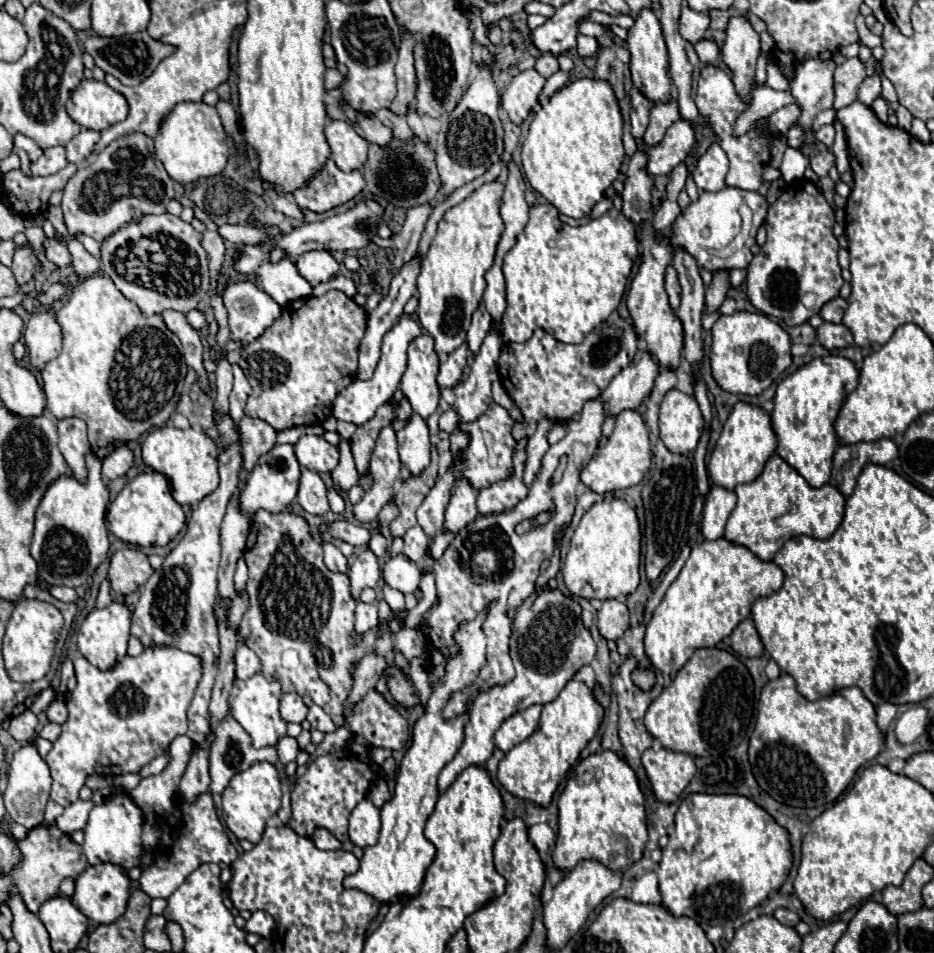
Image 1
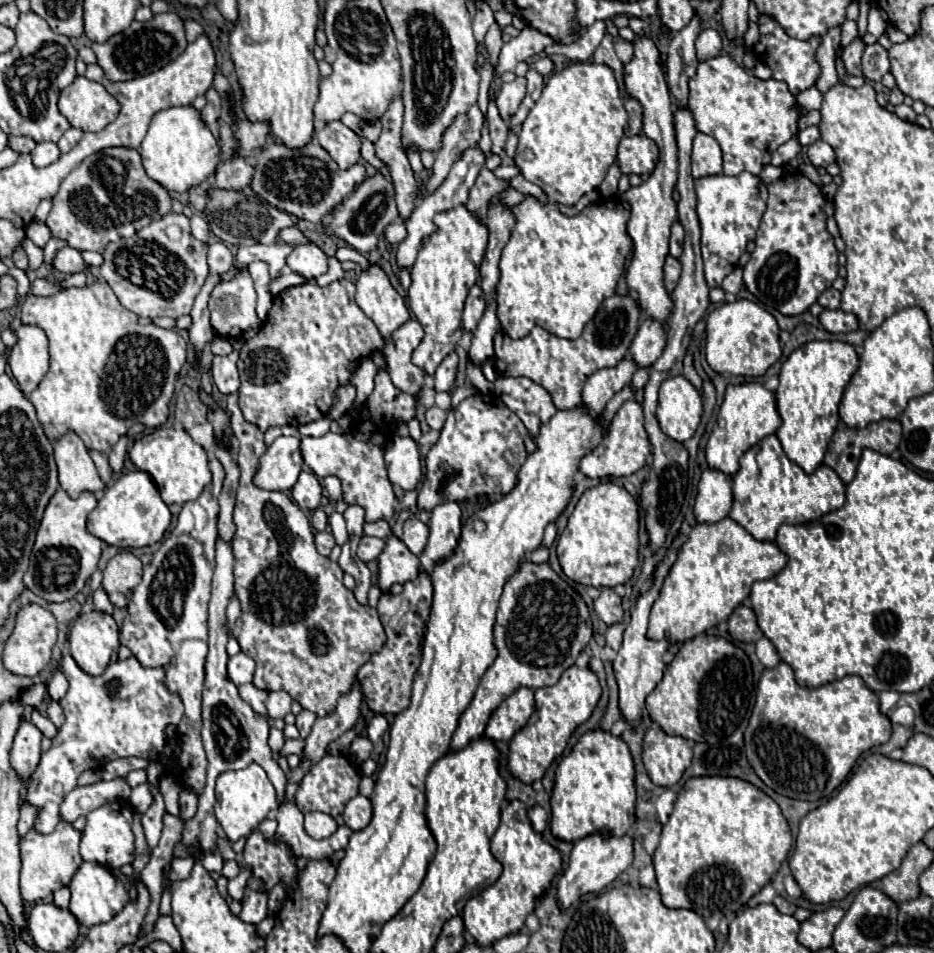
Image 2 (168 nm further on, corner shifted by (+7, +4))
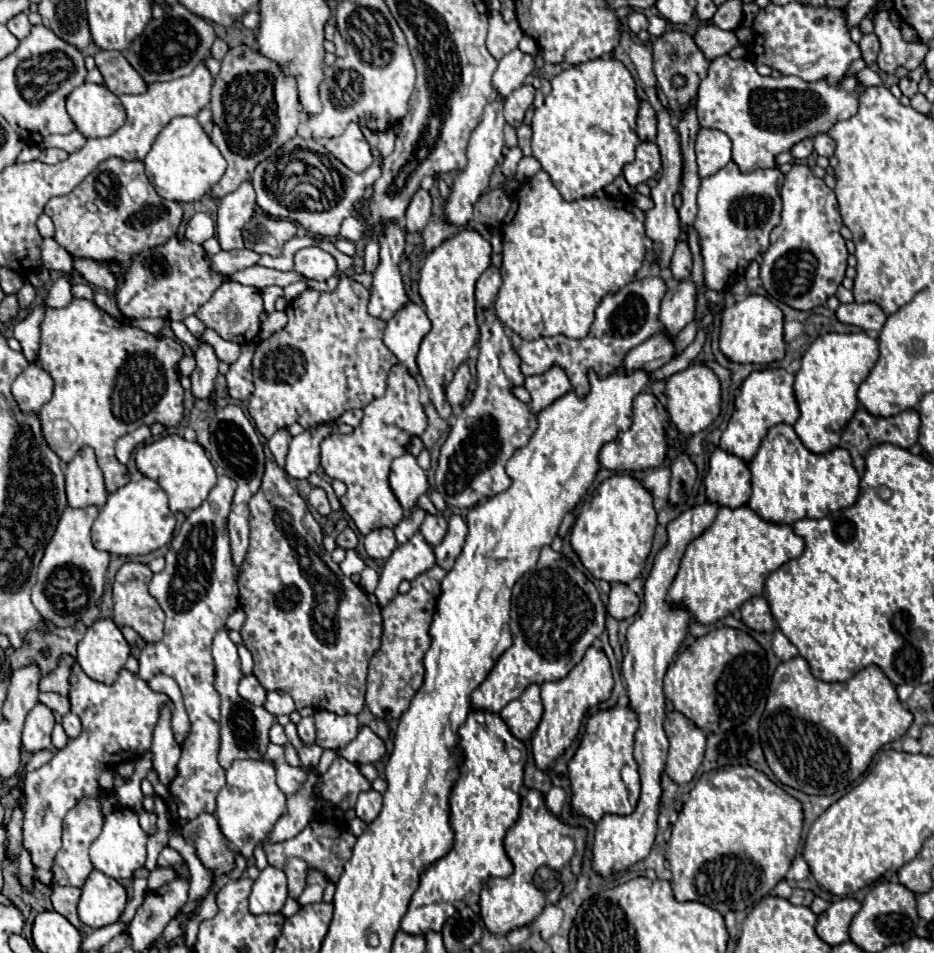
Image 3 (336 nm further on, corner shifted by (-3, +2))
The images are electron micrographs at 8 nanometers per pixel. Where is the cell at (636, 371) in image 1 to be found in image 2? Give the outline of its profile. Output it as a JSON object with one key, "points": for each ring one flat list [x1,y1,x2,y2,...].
{"points":[[644,320,638,328,638,334,634,336,628,356,638,364,638,368,648,368,658,360,666,346,666,332,660,322,654,320]]}

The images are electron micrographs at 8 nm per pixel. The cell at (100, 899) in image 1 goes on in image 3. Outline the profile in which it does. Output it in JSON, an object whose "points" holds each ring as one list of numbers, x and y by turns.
{"points":[[92,870,78,902,80,920,90,928,102,928,120,918,126,906,126,890,114,878]]}

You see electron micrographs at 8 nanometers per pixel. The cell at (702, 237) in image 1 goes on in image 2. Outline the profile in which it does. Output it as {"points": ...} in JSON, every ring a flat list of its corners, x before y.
{"points":[[742,172,738,176,706,176,696,180,698,218,702,228,702,258,708,286,720,286,722,280,734,270,738,258,744,254,748,240,754,238,760,218,766,210,766,186,758,176]]}

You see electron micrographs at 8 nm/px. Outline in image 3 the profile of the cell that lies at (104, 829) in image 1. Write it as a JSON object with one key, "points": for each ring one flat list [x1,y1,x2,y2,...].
{"points":[[116,808,110,816,106,816,100,836,92,842,90,860,96,870,100,870,102,874,114,880,132,878,132,874,138,868,142,868,146,862,146,842,148,842,148,834,140,828,138,814,128,808]]}

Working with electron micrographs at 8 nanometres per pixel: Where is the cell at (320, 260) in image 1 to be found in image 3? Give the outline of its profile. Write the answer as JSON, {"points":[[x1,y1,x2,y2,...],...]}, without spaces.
{"points":[[318,246,298,250,294,256,294,270,312,280,328,280,330,276,338,274,336,260]]}

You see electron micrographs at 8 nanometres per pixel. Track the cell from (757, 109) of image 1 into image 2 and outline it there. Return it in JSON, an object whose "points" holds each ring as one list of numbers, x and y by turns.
{"points":[[760,16,758,24,760,24,760,40,754,44,754,52,756,54,762,52,762,60,774,70,774,78,786,82,790,92,794,92,794,94,814,86,814,82,816,82,818,74,820,74,820,66,814,60,814,52,816,52,816,48,820,44,820,38,812,38,808,42,794,40,770,16]]}

